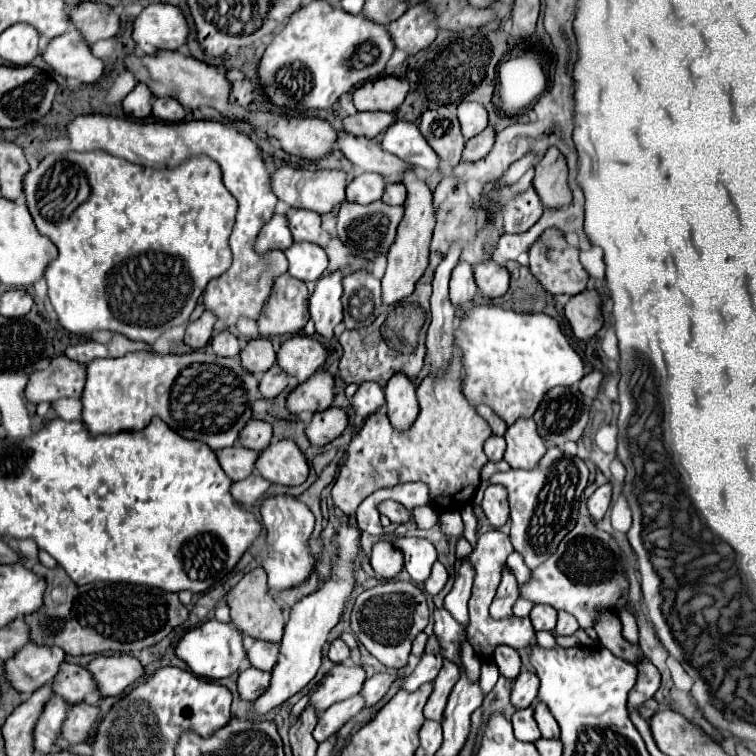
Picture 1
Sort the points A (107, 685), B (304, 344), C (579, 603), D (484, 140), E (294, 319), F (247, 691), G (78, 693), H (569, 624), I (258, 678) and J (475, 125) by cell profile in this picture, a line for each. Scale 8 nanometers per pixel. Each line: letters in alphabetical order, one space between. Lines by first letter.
A
B
C
D
E
F I
G
H
J

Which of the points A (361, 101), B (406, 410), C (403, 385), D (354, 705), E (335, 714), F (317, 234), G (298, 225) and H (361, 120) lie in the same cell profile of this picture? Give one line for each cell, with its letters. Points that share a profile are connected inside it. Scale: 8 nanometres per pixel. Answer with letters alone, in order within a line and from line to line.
A
B C
D E
F G
H

